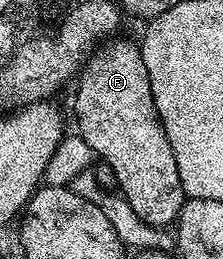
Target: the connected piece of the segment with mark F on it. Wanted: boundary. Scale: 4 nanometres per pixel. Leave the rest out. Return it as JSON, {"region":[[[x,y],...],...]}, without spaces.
{"region":[[[116,37],[102,43],[82,63],[77,75],[79,87],[75,90],[75,114],[79,117],[77,132],[89,144],[92,155],[111,169],[118,193],[126,200],[137,216],[156,228],[163,228],[166,222],[178,219],[185,201],[181,176],[177,172],[177,156],[165,136],[165,128],[153,100],[153,88],[149,84],[149,72],[145,72],[142,49],[125,39]]]}

